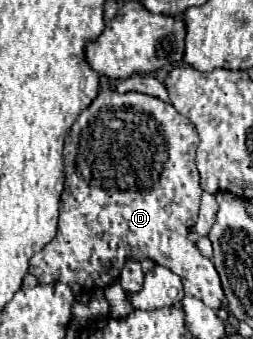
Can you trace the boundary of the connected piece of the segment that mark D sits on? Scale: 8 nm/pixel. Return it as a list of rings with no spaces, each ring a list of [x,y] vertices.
[[[101,89],[65,137],[65,191],[59,207],[59,229],[55,239],[31,257],[29,273],[33,273],[39,283],[63,281],[81,295],[115,283],[127,259],[141,261],[147,257],[179,275],[185,295],[201,299],[211,309],[219,309],[223,289],[215,265],[187,239],[189,229],[197,221],[199,197],[203,193],[195,167],[197,143],[199,137],[193,123],[179,115],[171,103],[143,93]]]

